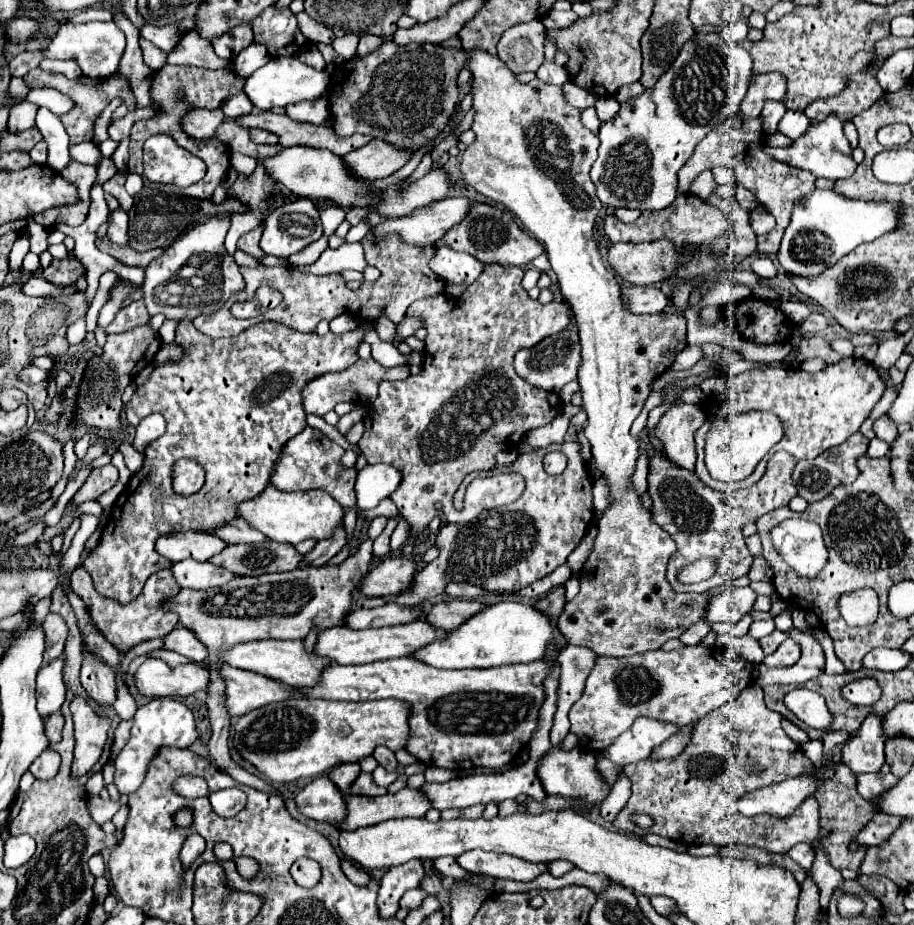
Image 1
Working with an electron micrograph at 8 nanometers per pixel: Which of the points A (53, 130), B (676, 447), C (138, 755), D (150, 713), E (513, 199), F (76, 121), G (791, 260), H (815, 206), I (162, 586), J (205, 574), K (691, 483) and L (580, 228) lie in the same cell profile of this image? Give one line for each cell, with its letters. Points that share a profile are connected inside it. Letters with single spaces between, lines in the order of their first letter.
A
B
C D
E L
F
G H
I
J
K

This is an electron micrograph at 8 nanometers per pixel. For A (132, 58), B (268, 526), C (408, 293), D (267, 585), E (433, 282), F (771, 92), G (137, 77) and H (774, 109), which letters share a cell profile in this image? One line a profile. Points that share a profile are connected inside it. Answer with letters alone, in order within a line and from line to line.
A G
B
C E
D
F
H

